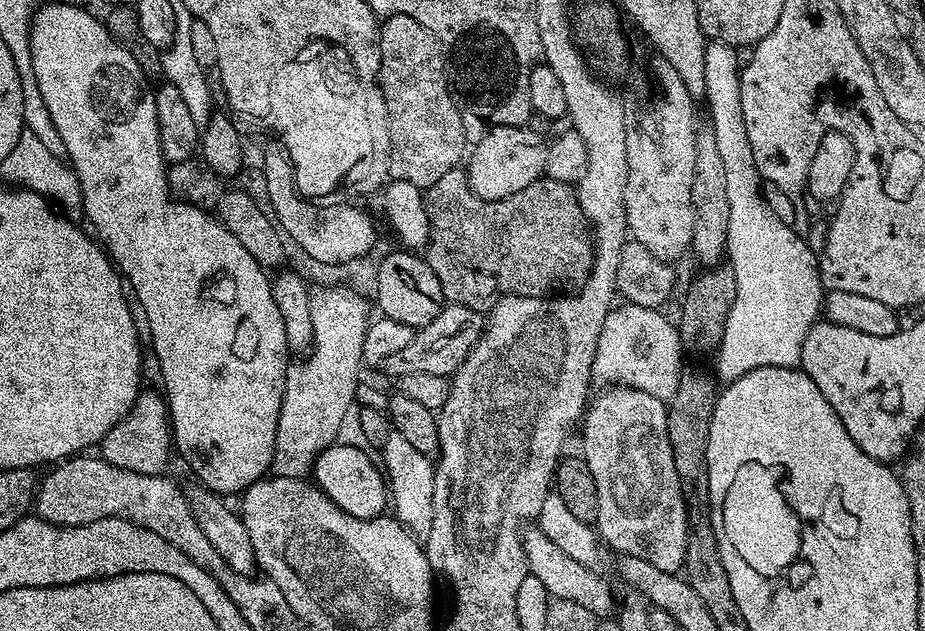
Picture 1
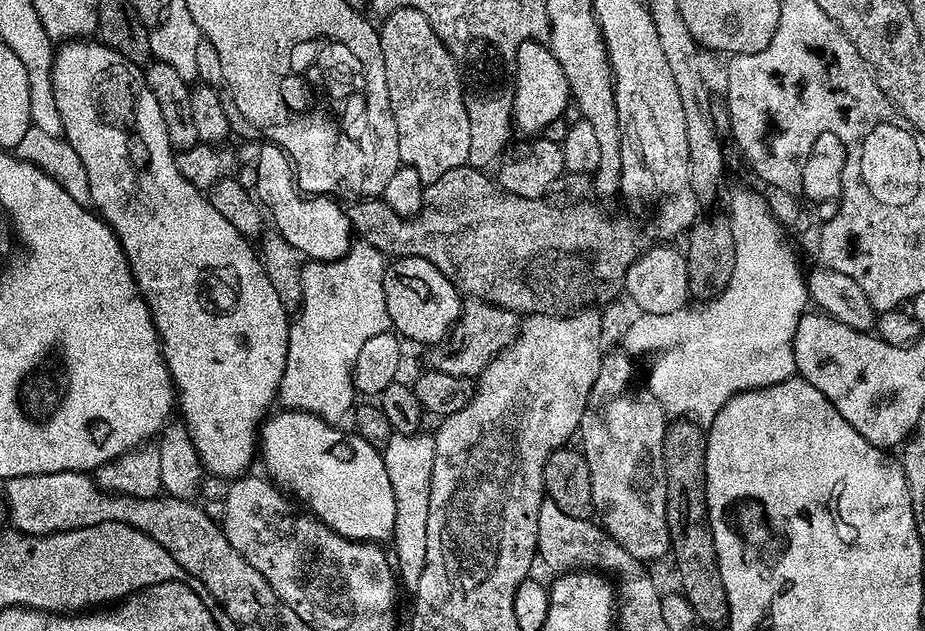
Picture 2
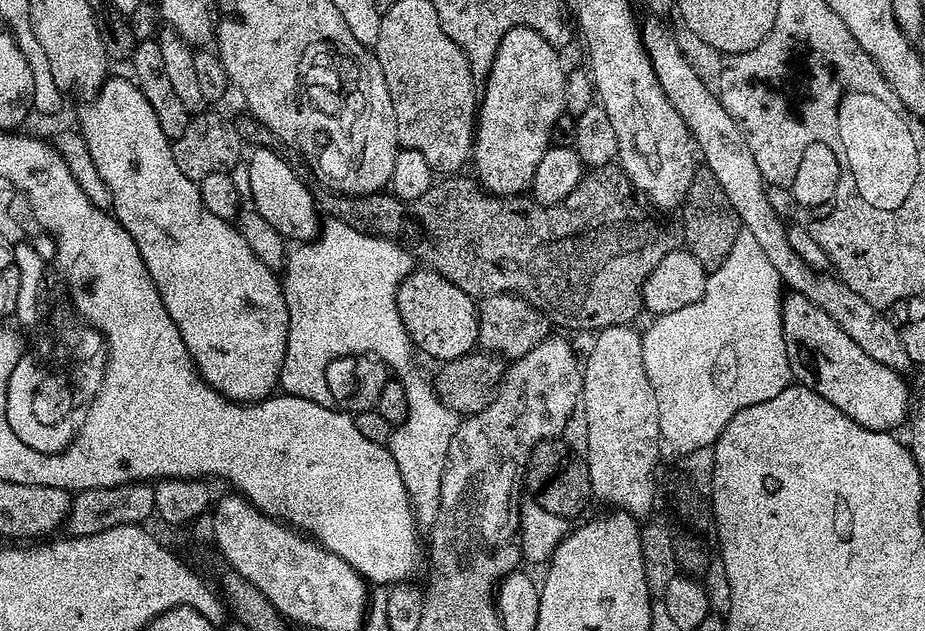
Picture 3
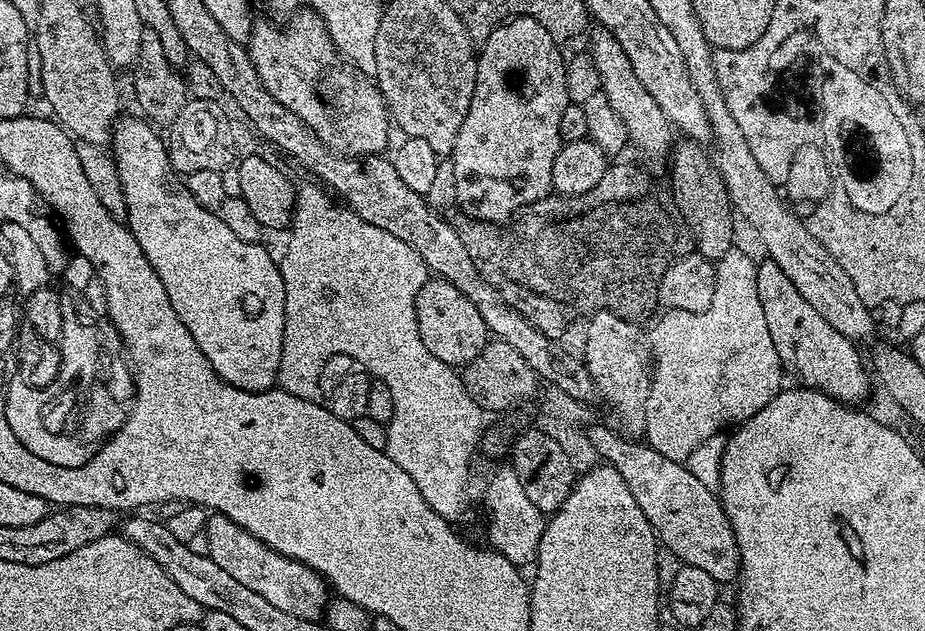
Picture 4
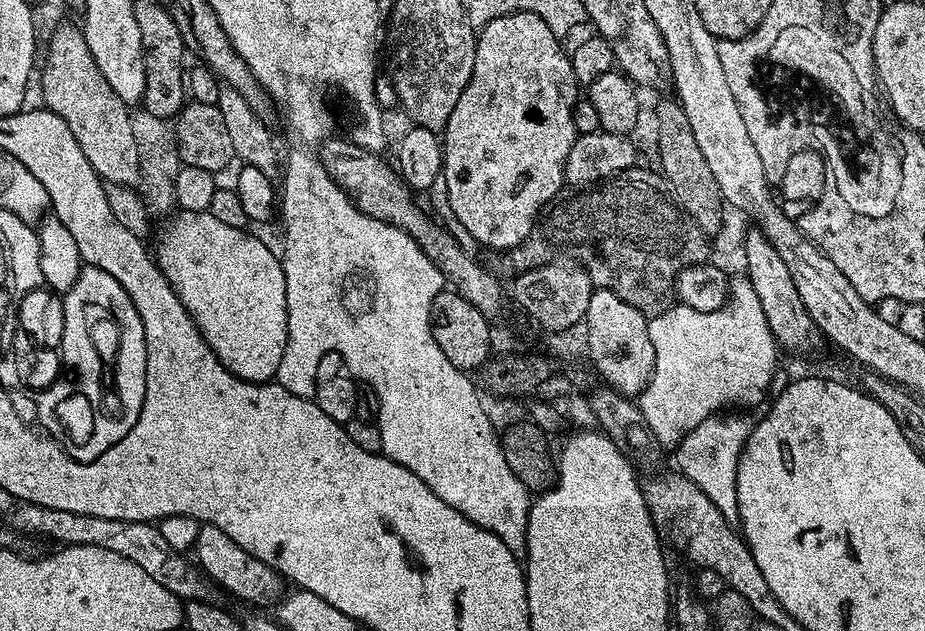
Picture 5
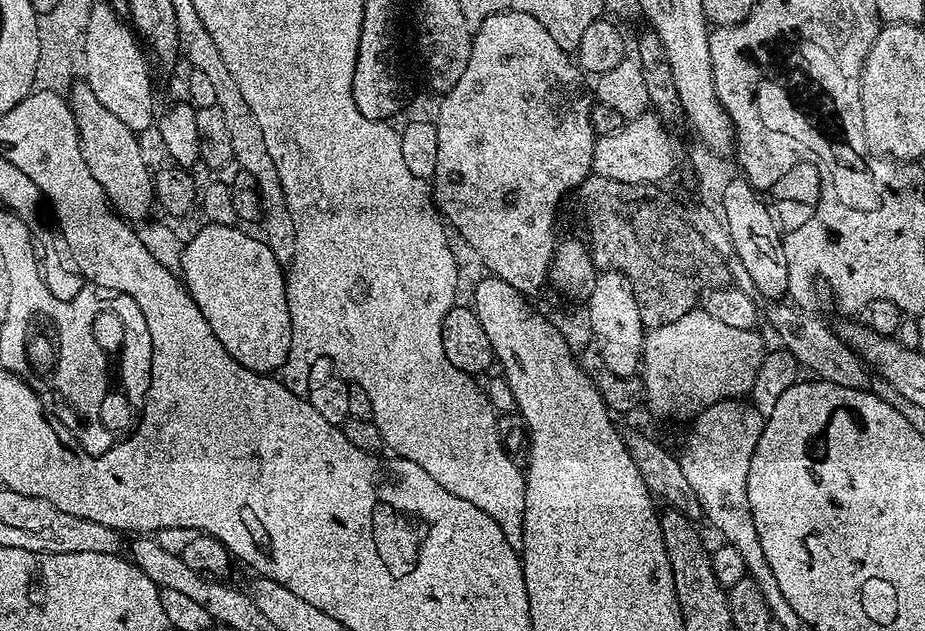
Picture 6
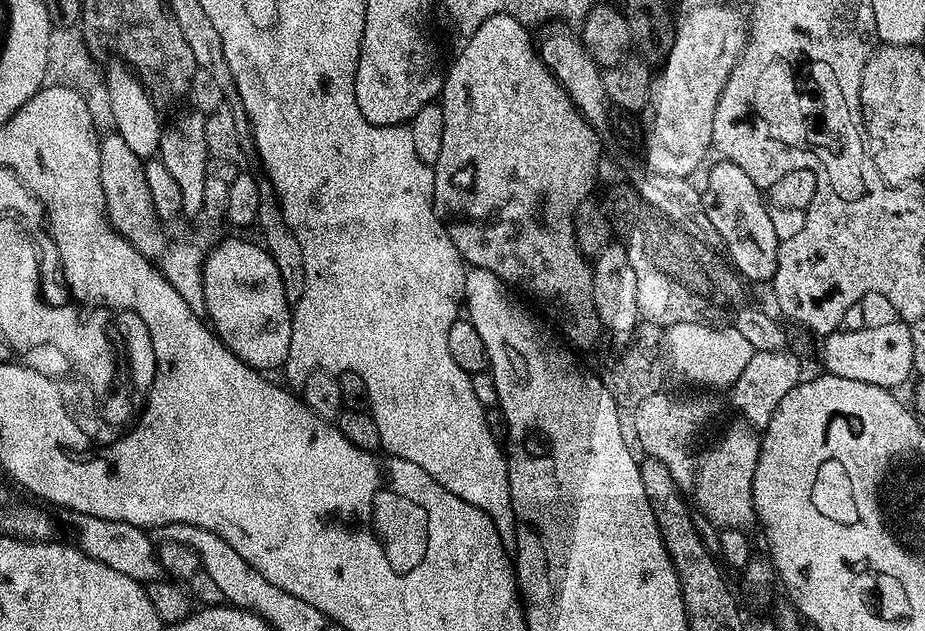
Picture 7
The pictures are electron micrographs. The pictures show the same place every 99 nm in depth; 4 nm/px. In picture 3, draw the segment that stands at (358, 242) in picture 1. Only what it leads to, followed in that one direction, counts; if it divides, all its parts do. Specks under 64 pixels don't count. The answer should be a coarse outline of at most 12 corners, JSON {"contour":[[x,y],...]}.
{"contour":[[252,148],[251,207],[282,237],[320,231],[313,189],[276,148]]}

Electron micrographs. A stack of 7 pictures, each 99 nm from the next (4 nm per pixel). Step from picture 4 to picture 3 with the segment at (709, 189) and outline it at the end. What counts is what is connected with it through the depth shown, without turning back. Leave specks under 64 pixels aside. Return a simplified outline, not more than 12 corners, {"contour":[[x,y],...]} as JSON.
{"contour":[[701,167],[682,201],[687,251],[720,267],[742,230],[726,190]]}

